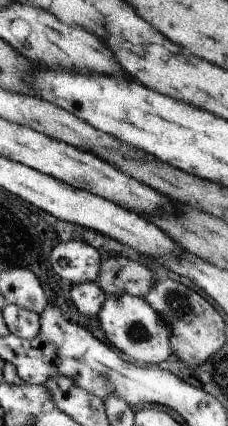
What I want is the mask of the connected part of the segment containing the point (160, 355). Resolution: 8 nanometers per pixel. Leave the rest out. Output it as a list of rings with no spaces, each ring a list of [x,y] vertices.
[[[127,293],[121,296],[107,296],[97,317],[109,342],[131,360],[158,365],[165,362],[174,352],[171,343],[172,328],[144,297]]]

